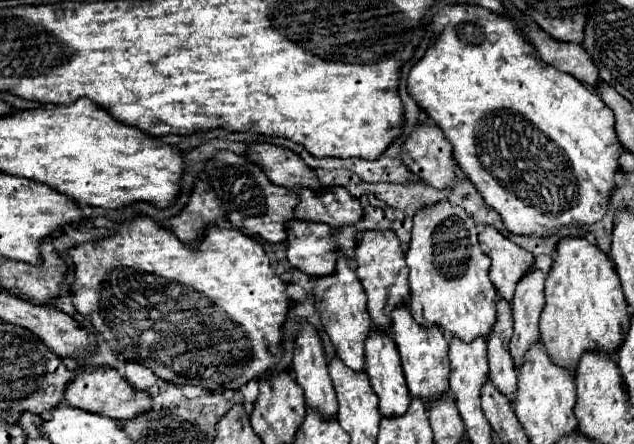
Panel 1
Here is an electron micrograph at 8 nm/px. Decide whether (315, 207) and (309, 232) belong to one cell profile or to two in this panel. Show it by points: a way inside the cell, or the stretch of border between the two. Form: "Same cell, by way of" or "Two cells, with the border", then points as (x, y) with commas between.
Two cells, with the border (294, 218), (298, 219), (299, 221), (324, 223), (325, 225), (331, 226), (335, 231)

